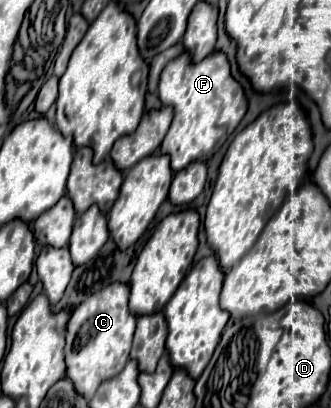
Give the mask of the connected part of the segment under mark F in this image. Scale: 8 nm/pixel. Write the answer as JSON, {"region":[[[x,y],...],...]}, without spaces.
{"region":[[[214,50],[200,62],[194,62],[190,52],[182,52],[170,60],[160,74],[158,96],[162,104],[174,108],[172,124],[160,144],[160,152],[170,156],[174,172],[194,160],[208,160],[220,136],[226,132],[232,134],[246,114],[244,90],[232,76],[228,56],[222,50]]]}

